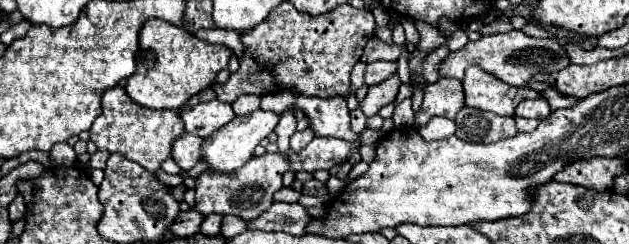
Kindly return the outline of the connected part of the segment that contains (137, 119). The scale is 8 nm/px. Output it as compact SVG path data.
M114 86L102 96L102 114L94 120L90 128L90 140L98 146L98 150L120 152L128 160L140 164L148 172L156 172L164 158L170 158L172 142L184 134L184 124L180 124L178 112L172 110L148 110L144 106L136 106L132 98L128 98L122 86Z

